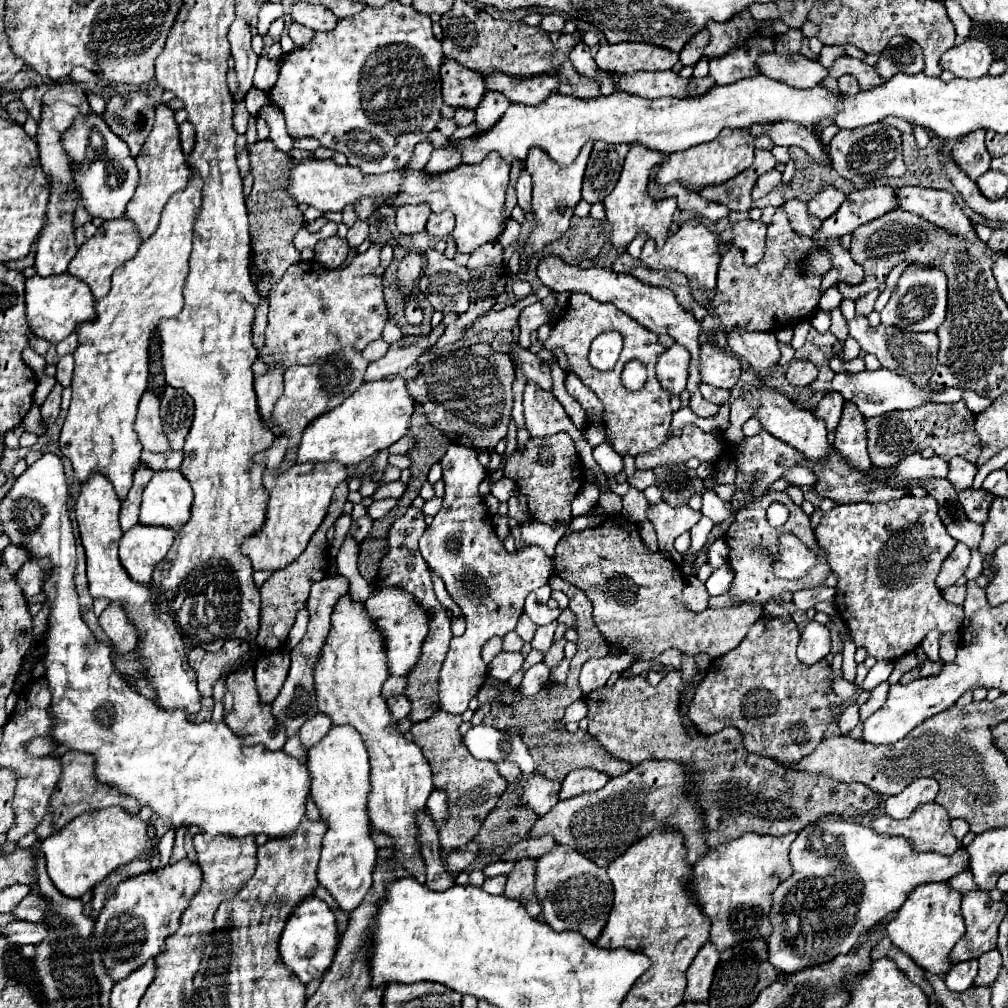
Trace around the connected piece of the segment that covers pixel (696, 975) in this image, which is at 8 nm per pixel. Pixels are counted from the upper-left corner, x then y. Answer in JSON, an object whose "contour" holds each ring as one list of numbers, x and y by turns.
{"contour":[[706,942,704,948,698,950,696,958,692,960,686,978,688,978,688,988,684,994,684,1000,708,1000,708,988,712,984,714,968,718,964,718,950,712,942]]}

